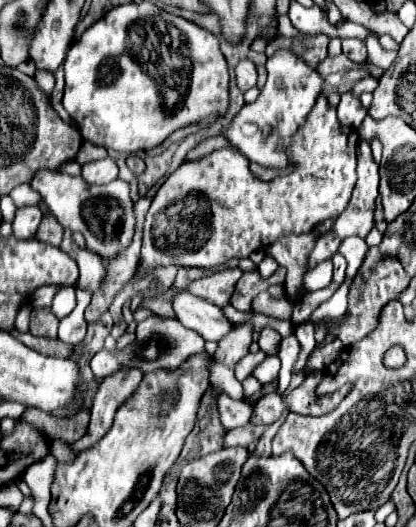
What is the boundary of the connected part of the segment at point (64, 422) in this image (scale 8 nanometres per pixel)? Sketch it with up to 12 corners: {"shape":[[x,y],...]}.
{"shape":[[91,405],[71,417],[27,407],[23,417],[51,441],[85,435]]}

